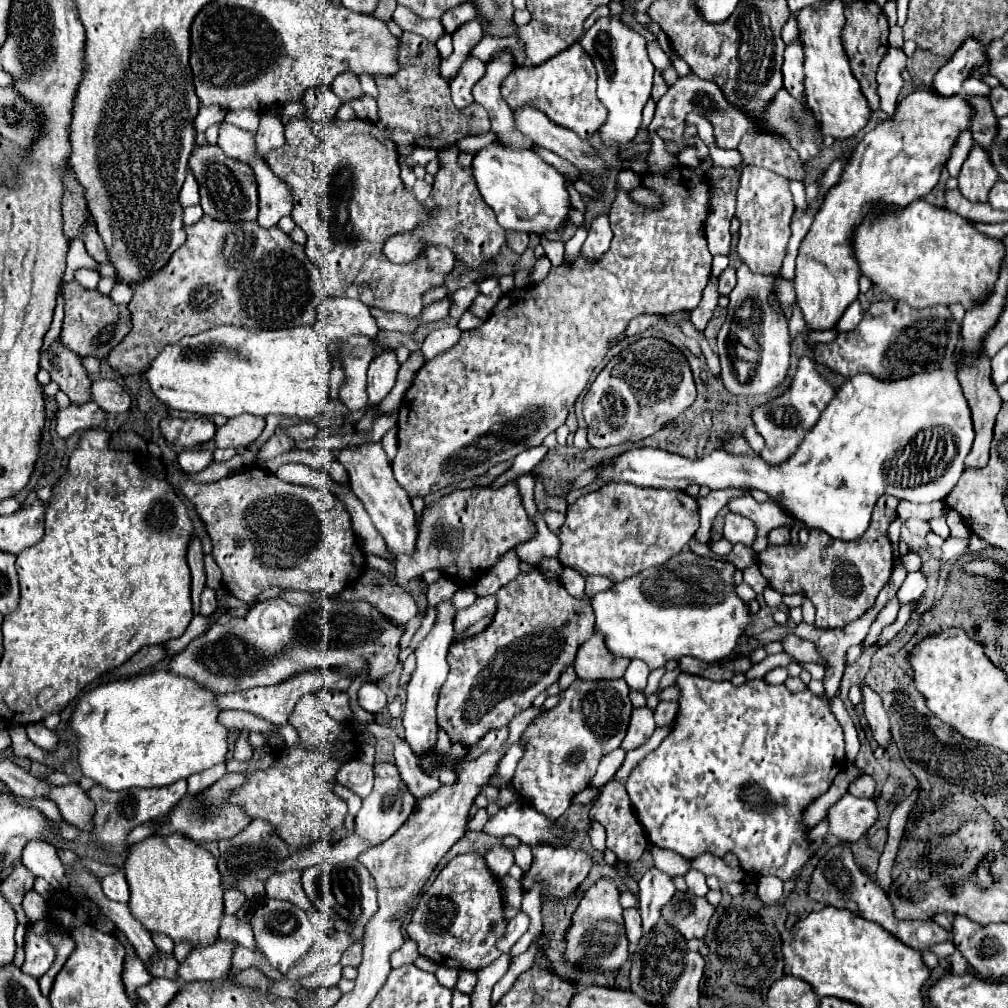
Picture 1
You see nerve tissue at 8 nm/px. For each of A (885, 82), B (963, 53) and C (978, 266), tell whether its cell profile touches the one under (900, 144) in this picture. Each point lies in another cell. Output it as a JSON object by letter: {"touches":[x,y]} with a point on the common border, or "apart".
{"A":{"touches":[894,111]},"B":{"touches":[939,94]},"C":{"touches":[852,240]}}

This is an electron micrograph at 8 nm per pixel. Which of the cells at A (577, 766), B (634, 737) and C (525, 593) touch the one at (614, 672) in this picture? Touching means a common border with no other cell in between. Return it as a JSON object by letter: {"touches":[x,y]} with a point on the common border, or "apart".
{"A":{"touches":[599,678]},"B":"apart","C":{"touches":[580,644]}}

